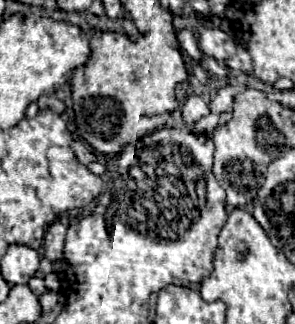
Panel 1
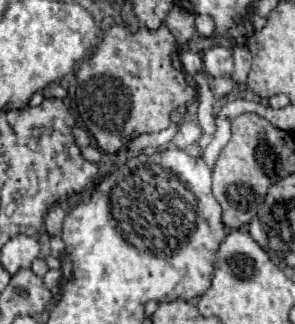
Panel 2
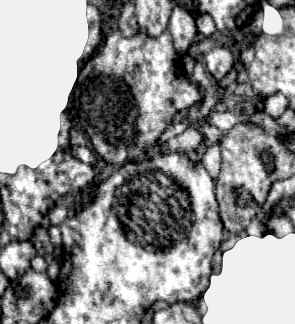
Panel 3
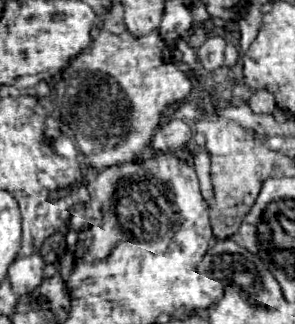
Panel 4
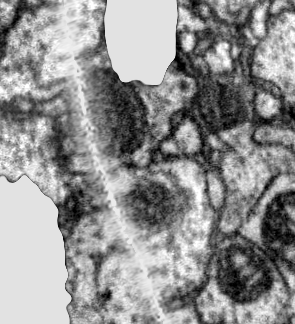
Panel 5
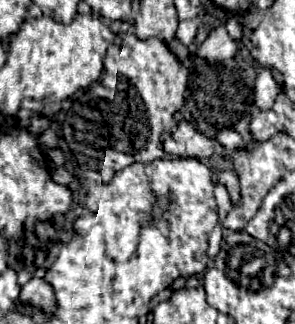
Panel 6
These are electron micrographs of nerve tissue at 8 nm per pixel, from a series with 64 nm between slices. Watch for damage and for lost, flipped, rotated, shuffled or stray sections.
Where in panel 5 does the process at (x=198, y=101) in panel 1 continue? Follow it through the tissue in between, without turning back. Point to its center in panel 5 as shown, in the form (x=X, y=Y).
(x=186, y=141)

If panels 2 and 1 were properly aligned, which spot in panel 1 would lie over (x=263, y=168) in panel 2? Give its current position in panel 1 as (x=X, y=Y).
(x=264, y=148)

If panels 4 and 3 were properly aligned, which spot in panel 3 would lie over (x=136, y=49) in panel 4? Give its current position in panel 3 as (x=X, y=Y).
(x=148, y=55)

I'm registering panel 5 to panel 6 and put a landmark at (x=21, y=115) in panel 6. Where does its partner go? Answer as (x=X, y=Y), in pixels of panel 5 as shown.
(x=33, y=101)

